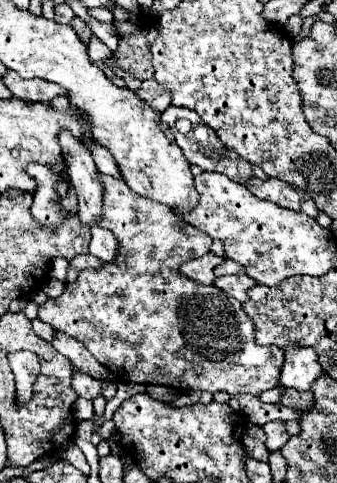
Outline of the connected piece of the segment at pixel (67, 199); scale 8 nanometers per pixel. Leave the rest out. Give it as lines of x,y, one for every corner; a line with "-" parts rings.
31,162
25,166
25,172
37,182
33,192
31,216
41,228
57,228
67,220
69,214
77,214
77,194
67,180
67,194
57,194
57,184
61,182
61,174
53,170
53,166

